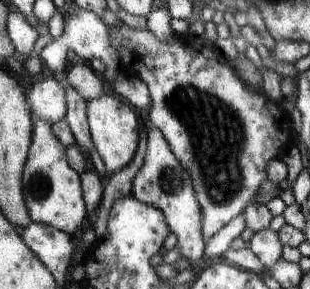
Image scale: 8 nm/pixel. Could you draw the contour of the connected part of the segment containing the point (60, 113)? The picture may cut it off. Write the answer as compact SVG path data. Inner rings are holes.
M54 76L43 78L32 88L26 89L27 102L30 109L45 119L50 125L64 120L67 112L65 85Z

